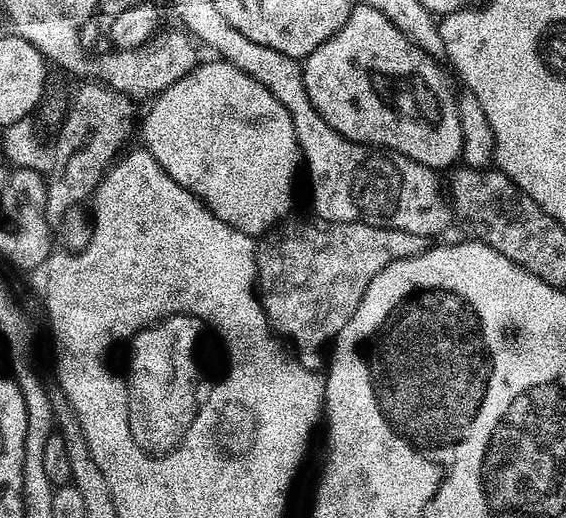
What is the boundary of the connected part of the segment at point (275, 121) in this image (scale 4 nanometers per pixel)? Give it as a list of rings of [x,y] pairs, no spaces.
[[[199,61],[191,74],[176,80],[176,84],[172,84],[163,94],[159,94],[149,103],[150,115],[142,122],[142,138],[147,142],[143,143],[148,147],[150,154],[156,156],[160,168],[164,168],[168,176],[172,176],[172,180],[180,184],[180,188],[188,188],[188,192],[196,195],[220,220],[224,220],[229,226],[234,226],[238,230],[256,226],[257,232],[255,233],[261,236],[271,226],[278,225],[289,215],[286,213],[289,212],[290,205],[294,202],[294,173],[300,170],[300,153],[296,132],[293,130],[292,116],[289,115],[288,108],[280,104],[280,100],[276,100],[276,96],[272,96],[268,88],[264,88],[264,84],[260,84],[252,76],[248,76],[243,70],[233,66],[231,62],[213,61]]]

